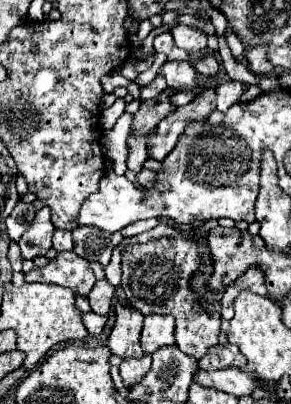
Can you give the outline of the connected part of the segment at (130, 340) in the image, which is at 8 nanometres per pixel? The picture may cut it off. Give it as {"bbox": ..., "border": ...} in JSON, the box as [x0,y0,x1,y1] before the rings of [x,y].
{"bbox":[106,303,144,359],"border":[[[116,303],[116,315],[118,317],[106,345],[114,355],[122,359],[142,357],[144,355],[144,351],[140,349],[140,329],[144,319],[142,313],[132,307],[124,307],[122,303]]]}

